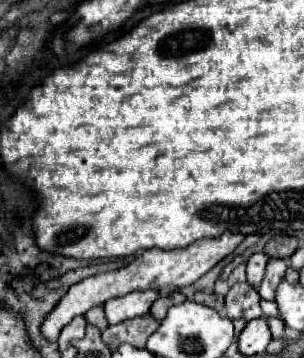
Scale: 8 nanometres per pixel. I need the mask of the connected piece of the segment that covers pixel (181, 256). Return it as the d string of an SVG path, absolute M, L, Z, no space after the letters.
M226 230L218 238L202 238L202 240L194 242L194 244L190 244L186 248L174 248L174 250L152 248L152 250L144 250L132 264L128 264L128 266L124 266L120 270L96 274L92 278L86 278L86 280L74 284L68 290L68 294L58 302L58 306L50 312L50 316L44 320L42 334L48 340L58 340L62 328L66 324L70 324L72 318L76 318L78 314L86 314L92 306L104 304L110 298L118 298L118 296L124 296L124 294L134 292L134 290L158 288L160 292L168 292L168 290L180 290L184 286L190 286L200 276L204 276L208 270L212 270L220 260L224 260L228 254L232 254L242 240L244 240L242 234L234 234L234 232Z

